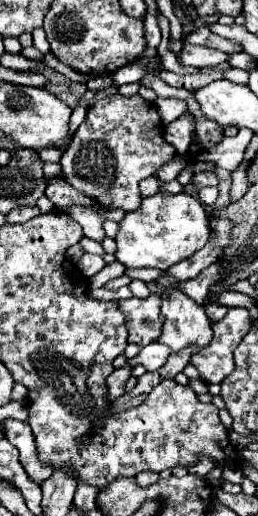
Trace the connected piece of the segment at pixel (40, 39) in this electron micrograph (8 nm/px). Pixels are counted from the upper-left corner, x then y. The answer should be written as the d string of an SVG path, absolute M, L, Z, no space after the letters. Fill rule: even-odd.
M36 28L36 30L32 32L32 38L34 38L32 46L34 46L36 50L40 50L42 54L48 54L48 52L50 52L50 44L48 44L46 34L44 34L44 30L42 30L42 28Z

